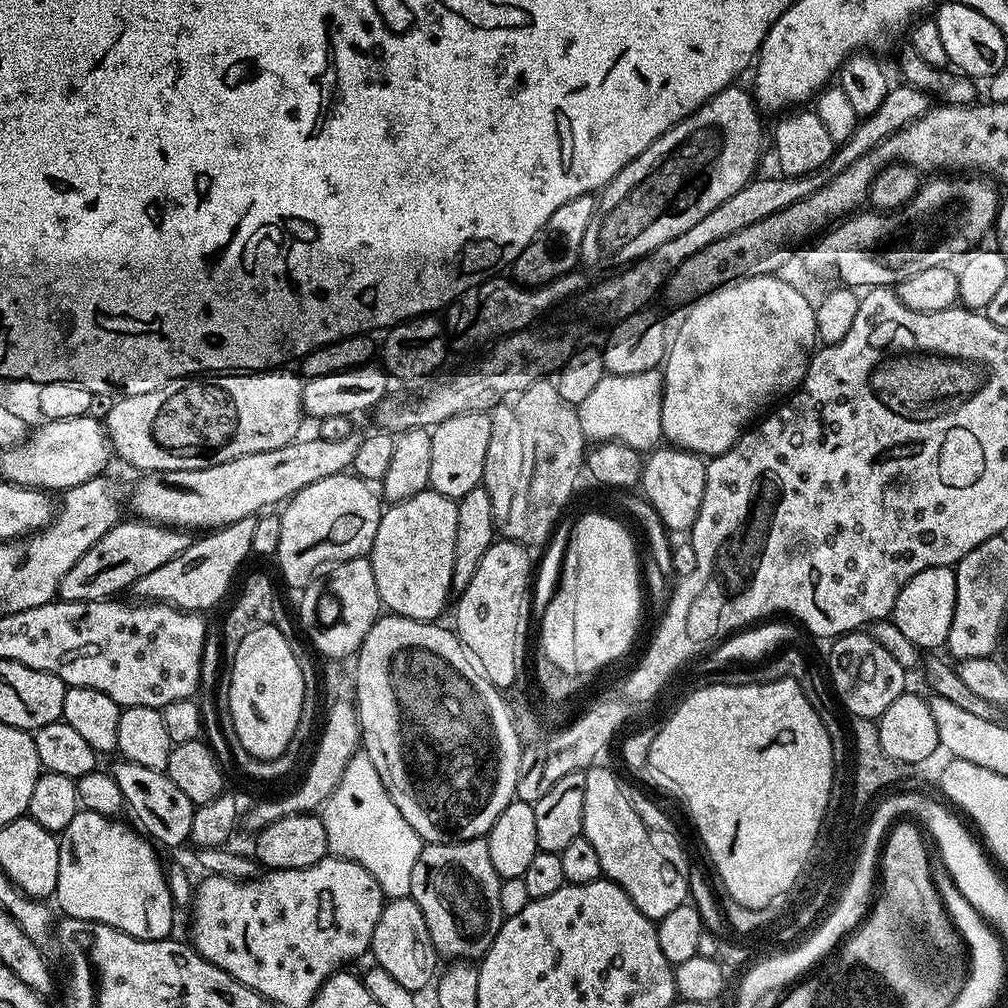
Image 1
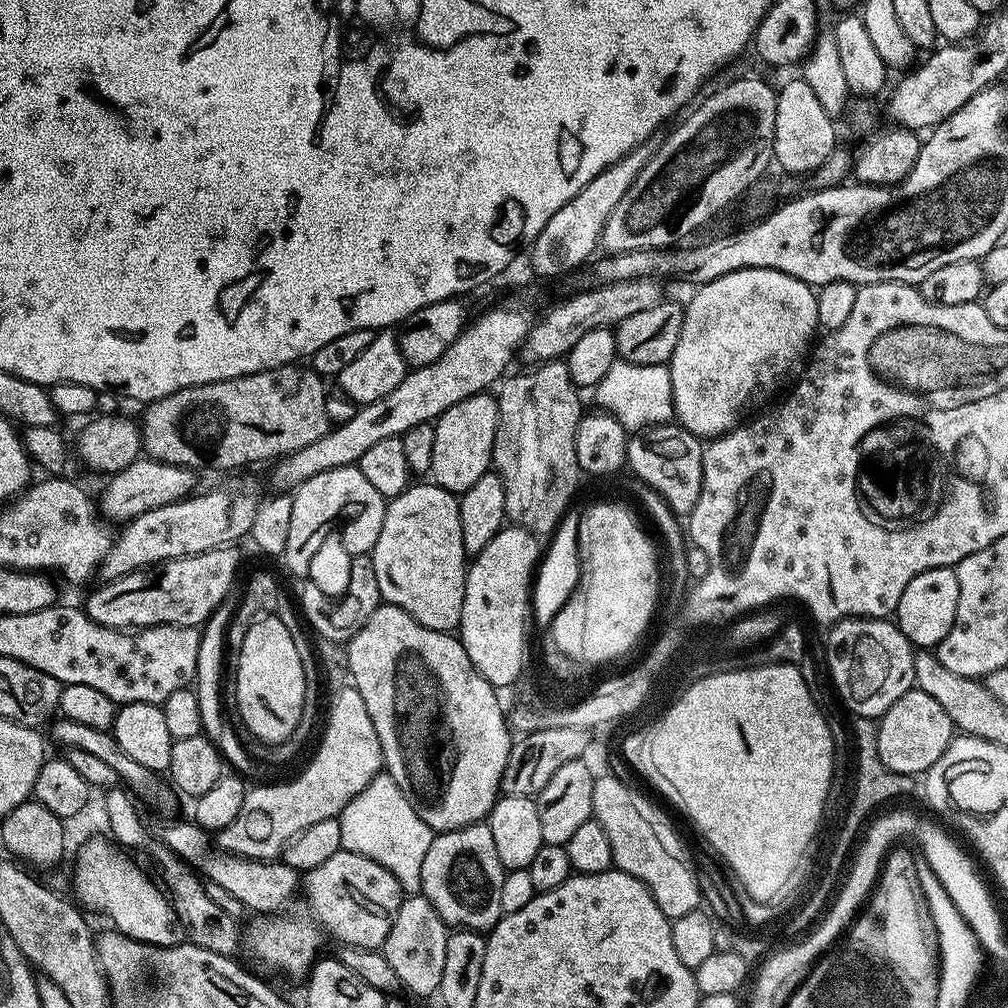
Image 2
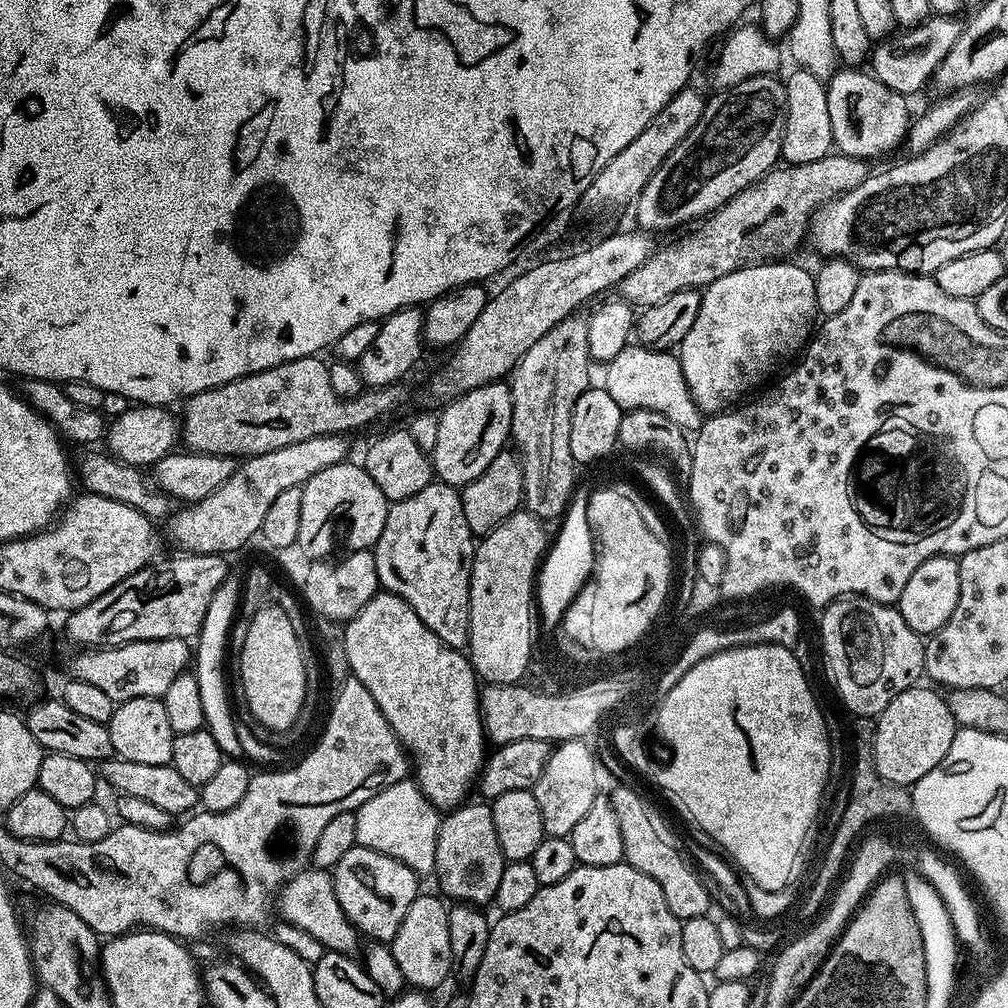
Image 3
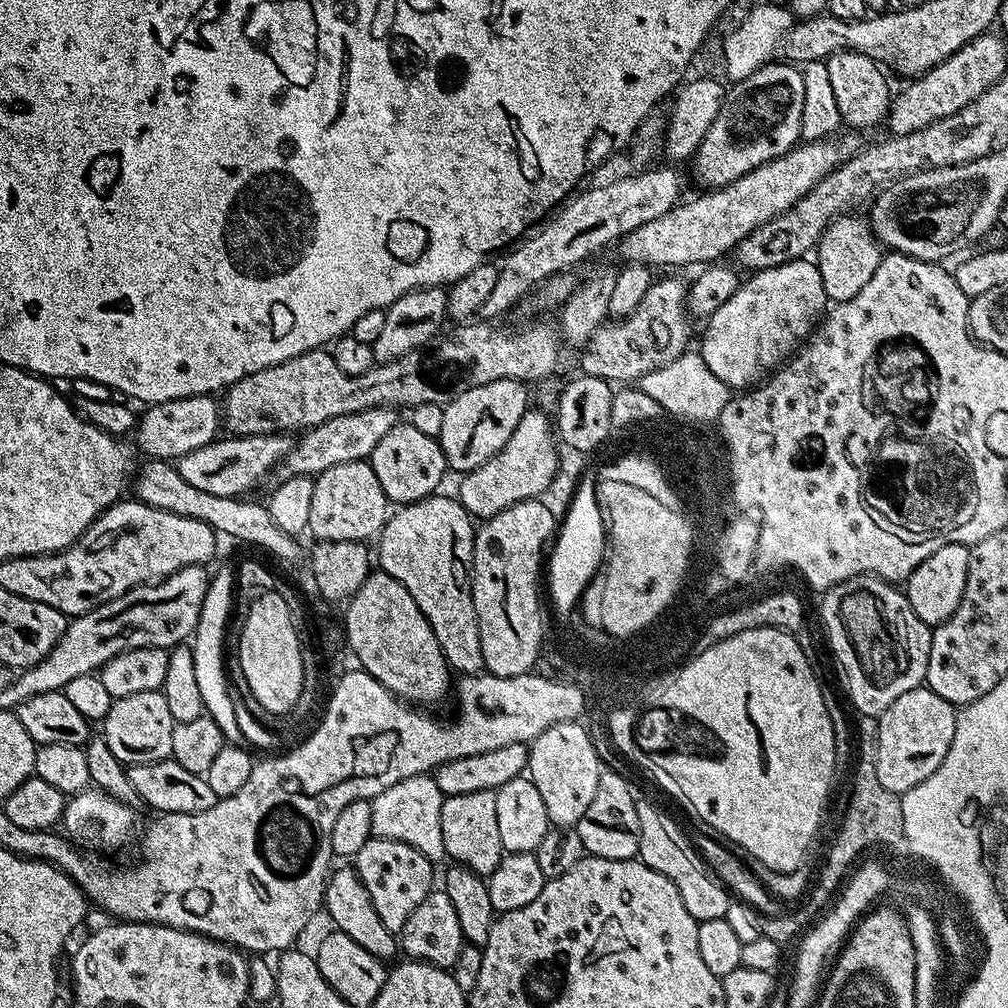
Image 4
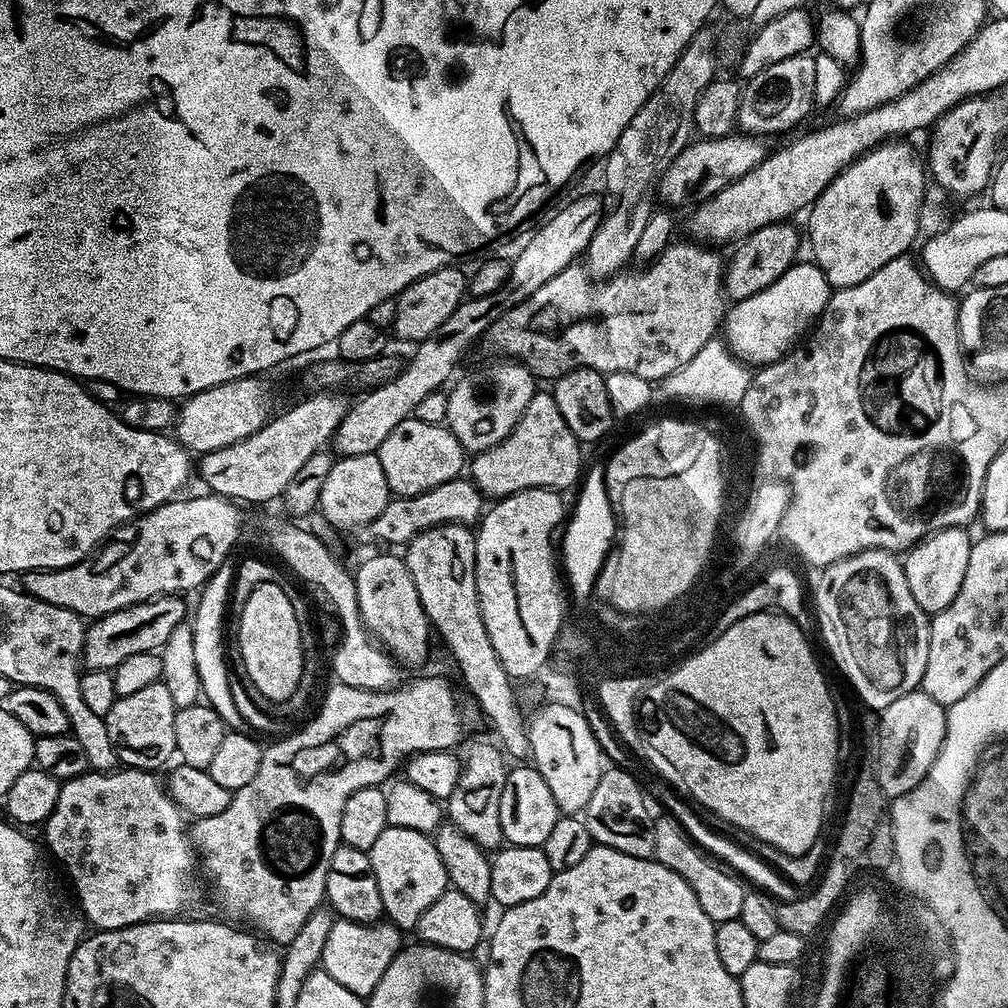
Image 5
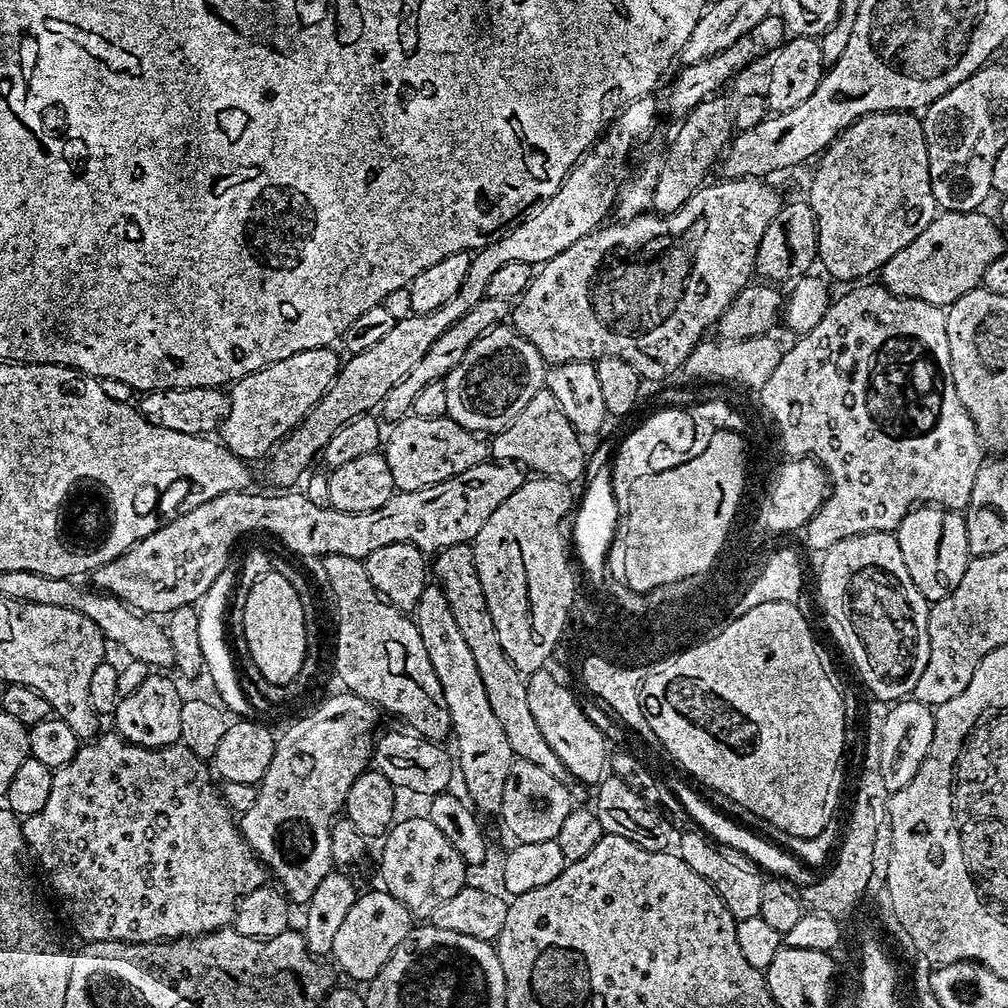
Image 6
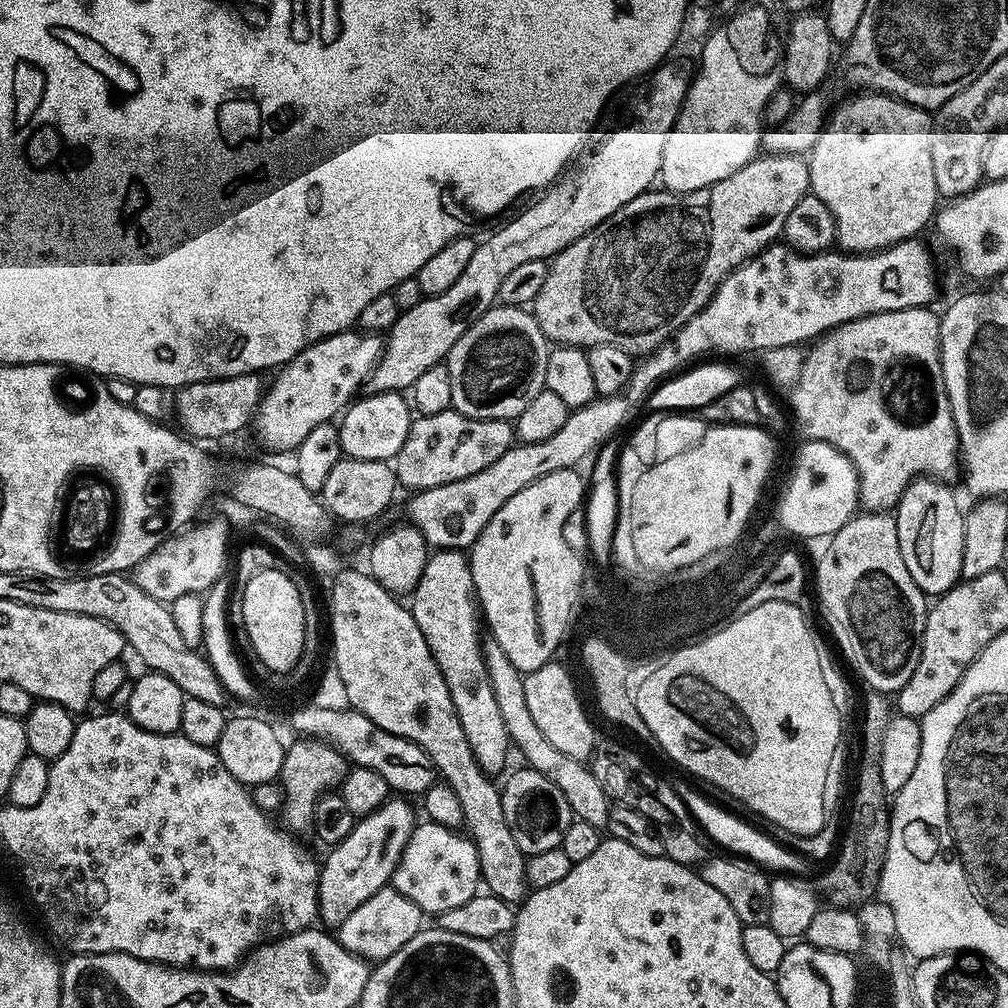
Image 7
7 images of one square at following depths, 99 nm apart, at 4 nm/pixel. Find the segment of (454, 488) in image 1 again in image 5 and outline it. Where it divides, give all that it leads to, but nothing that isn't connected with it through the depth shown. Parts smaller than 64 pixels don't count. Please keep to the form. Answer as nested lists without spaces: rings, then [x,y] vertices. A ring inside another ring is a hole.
[[[496,362],[489,368],[480,368],[469,376],[457,379],[448,392],[448,419],[446,426],[458,438],[465,453],[475,454],[502,442],[522,418],[526,402],[538,390],[537,377],[519,362]]]

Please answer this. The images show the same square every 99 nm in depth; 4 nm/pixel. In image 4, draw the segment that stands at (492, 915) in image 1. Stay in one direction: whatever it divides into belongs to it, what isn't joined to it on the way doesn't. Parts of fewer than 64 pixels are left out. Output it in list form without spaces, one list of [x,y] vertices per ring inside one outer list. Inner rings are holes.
[[[478,790],[474,794],[445,796],[441,810],[442,842],[445,857],[477,875],[487,878],[498,870],[498,862],[505,856],[502,838],[498,835],[498,806],[496,793]]]

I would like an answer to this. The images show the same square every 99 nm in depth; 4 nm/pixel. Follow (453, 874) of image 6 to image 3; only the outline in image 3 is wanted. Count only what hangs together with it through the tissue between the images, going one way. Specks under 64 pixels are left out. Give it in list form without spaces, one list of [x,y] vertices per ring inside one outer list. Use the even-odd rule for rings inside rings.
[[[357,846],[346,850],[331,873],[334,894],[338,894],[346,918],[372,942],[392,941],[394,934],[398,934],[398,926],[402,926],[402,918],[406,918],[406,910],[410,910],[410,902],[421,891],[421,877],[410,866],[370,848]]]

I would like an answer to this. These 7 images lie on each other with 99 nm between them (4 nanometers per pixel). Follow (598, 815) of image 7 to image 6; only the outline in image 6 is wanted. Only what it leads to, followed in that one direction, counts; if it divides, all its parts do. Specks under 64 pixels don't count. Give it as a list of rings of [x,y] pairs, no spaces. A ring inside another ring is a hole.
[[[459,544],[442,548],[435,553],[435,583],[446,594],[446,602],[450,602],[450,610],[454,610],[454,622],[458,622],[458,630],[462,630],[462,638],[466,638],[466,646],[470,646],[470,654],[474,654],[474,662],[478,662],[478,674],[482,674],[482,686],[486,686],[486,698],[490,698],[490,706],[494,710],[494,718],[510,738],[510,750],[517,760],[534,762],[538,770],[546,770],[562,785],[569,783],[568,771],[562,766],[562,760],[550,750],[550,742],[542,738],[542,730],[538,730],[538,722],[534,722],[534,713],[530,711],[528,697],[528,681],[506,658],[506,650],[502,650],[502,642],[498,642],[498,630],[494,630],[494,618],[490,618],[490,610],[486,606],[486,594],[482,594],[482,582],[478,582],[478,570],[474,562],[474,554],[468,544]]]

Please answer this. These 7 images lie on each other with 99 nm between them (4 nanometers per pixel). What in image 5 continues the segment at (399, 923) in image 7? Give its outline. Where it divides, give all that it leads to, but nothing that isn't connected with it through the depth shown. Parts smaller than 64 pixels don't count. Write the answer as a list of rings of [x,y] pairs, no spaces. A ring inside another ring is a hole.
[[[333,919],[330,935],[326,938],[326,946],[322,949],[320,959],[322,971],[330,974],[334,982],[346,986],[350,994],[358,994],[365,998],[371,996],[374,986],[382,982],[382,974],[386,974],[386,966],[394,962],[394,958],[402,947],[401,929],[391,922],[359,924],[349,920]]]

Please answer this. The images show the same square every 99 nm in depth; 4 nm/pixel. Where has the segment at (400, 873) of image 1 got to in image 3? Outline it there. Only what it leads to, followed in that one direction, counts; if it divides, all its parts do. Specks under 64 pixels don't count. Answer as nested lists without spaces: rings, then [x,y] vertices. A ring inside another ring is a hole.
[[[400,780],[394,786],[380,791],[374,798],[368,799],[355,813],[355,836],[359,847],[378,850],[388,857],[398,858],[421,878],[426,878],[426,875],[430,876],[435,871],[440,812],[425,799],[415,781]]]

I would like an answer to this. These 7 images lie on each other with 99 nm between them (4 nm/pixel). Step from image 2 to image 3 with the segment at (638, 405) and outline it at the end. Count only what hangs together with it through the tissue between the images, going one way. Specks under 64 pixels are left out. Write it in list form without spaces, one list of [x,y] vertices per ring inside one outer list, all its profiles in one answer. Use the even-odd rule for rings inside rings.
[[[629,344],[605,368],[607,370],[602,386],[623,411],[648,409],[664,413],[686,432],[695,432],[703,423],[703,415],[686,386],[681,362],[675,353],[656,352],[637,344]]]

